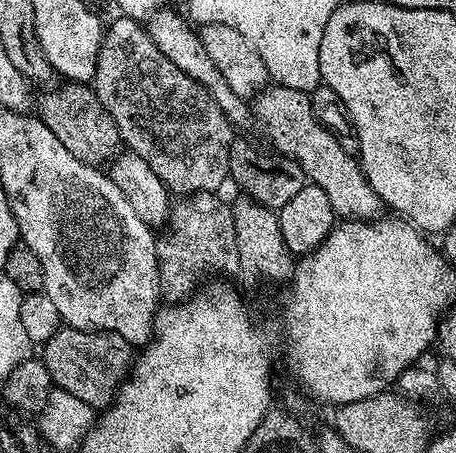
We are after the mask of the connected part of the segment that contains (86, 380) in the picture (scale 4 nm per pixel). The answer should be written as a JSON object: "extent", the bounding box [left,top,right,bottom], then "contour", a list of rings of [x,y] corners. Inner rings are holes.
{"extent":[41,327,133,411],"contour":[[[61,327],[47,340],[46,345],[42,346],[41,353],[43,366],[49,371],[52,386],[69,391],[69,395],[77,395],[77,399],[89,403],[96,411],[108,408],[115,400],[115,394],[119,392],[123,380],[130,374],[133,364],[133,347],[125,338],[116,333],[101,333],[90,329]]]}

